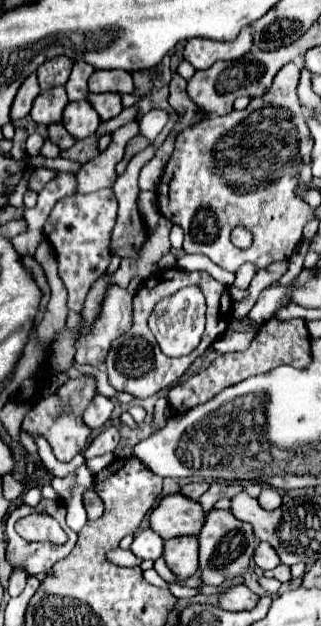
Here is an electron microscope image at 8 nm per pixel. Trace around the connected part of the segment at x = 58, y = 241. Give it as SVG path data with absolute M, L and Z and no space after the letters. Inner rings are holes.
M110 187L88 195L68 195L54 205L44 225L44 237L54 249L56 261L60 263L58 273L68 289L68 309L74 313L82 313L92 283L108 269L110 231L114 229L116 209L118 205L114 203L114 191Z

